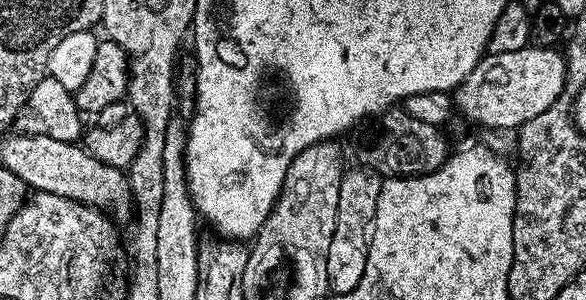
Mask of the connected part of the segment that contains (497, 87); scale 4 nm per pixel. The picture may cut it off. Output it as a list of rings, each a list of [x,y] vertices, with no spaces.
[[[529,45],[522,49],[514,49],[514,53],[498,53],[497,55],[485,54],[480,64],[461,81],[454,91],[454,103],[460,111],[472,123],[481,123],[484,127],[512,127],[518,129],[530,117],[538,117],[538,113],[550,109],[554,101],[564,88],[564,82],[568,76],[568,64],[565,56],[556,52],[555,46],[542,47]]]

